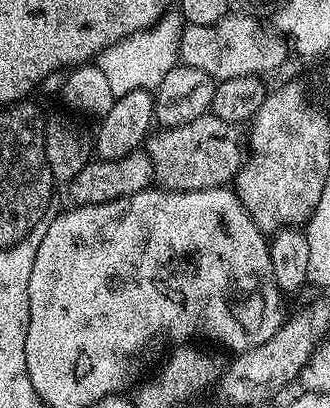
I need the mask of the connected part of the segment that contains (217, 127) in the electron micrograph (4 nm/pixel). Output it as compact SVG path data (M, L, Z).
M212 111L179 127L158 128L147 141L154 182L177 195L228 186L247 156L242 134L240 137L237 129L236 124L219 119Z

